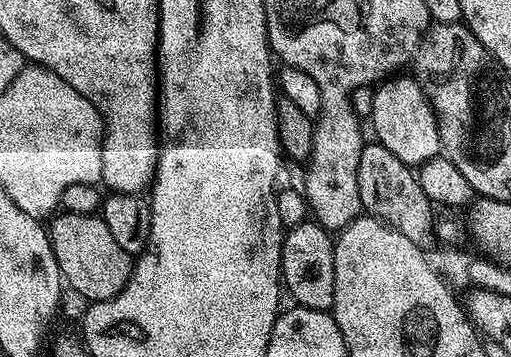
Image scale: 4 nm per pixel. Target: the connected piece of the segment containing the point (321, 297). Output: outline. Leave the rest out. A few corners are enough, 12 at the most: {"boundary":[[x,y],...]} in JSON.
{"boundary":[[307,220],[285,233],[281,281],[297,305],[334,300],[333,235]]}

